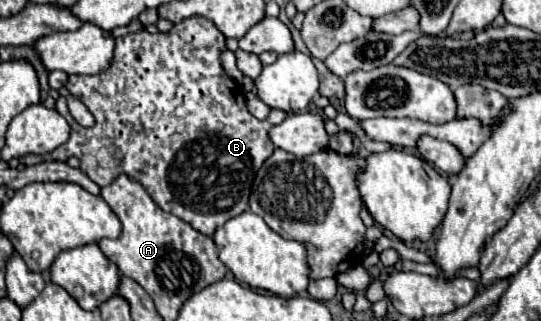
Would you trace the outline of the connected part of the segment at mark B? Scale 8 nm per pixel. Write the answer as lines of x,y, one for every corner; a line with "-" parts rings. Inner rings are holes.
188,17
176,23
168,33
138,31
118,37
108,69
98,75
70,75
66,83
66,89
96,117
96,125
92,129
78,125
68,111
66,99
58,97
56,111
66,117
72,127
68,141
46,155
24,155
20,163
34,165
42,159
68,161
70,157
78,157
80,169
100,187
110,185
124,173
132,181
142,183
154,203
164,211
180,217
196,231
212,235
228,219
248,211
248,195
256,171
274,151
268,129
288,117
280,109
272,109
264,121
250,115
242,85
234,83
222,67
222,51
226,51
226,37
204,17

